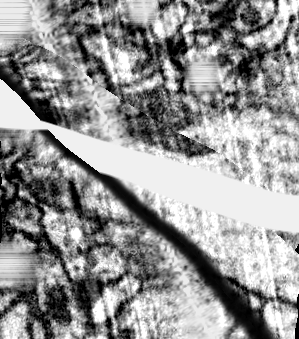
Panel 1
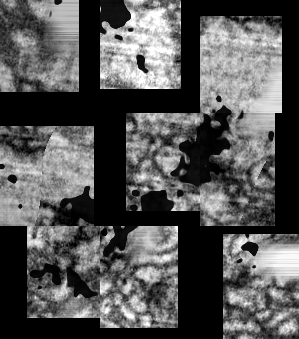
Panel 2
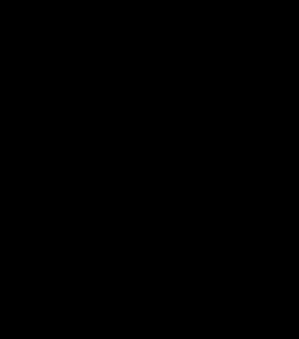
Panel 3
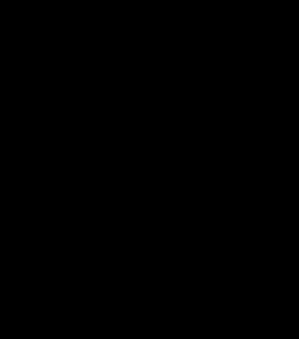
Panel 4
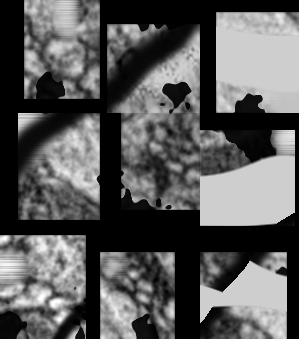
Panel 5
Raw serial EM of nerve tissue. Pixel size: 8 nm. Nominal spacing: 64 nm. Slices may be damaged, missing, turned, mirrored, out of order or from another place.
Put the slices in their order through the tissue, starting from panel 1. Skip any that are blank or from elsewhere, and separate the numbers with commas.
1, 2, 5

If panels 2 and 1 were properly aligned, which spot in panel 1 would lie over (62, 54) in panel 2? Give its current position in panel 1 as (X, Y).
(121, 307)

